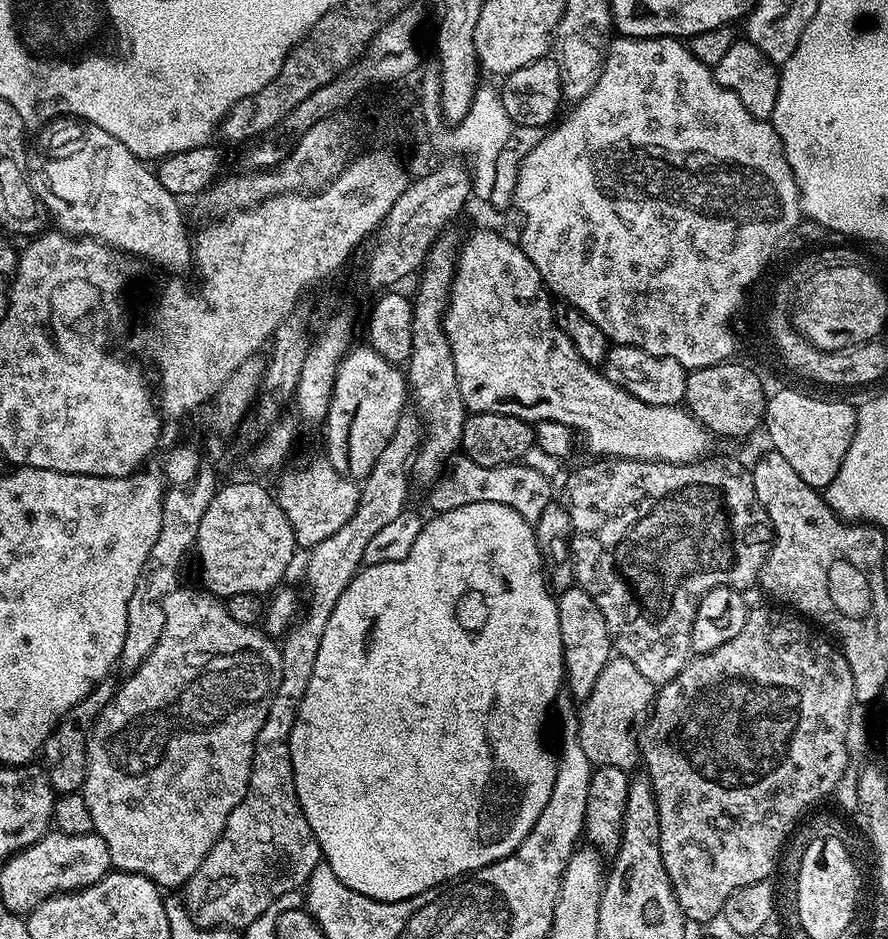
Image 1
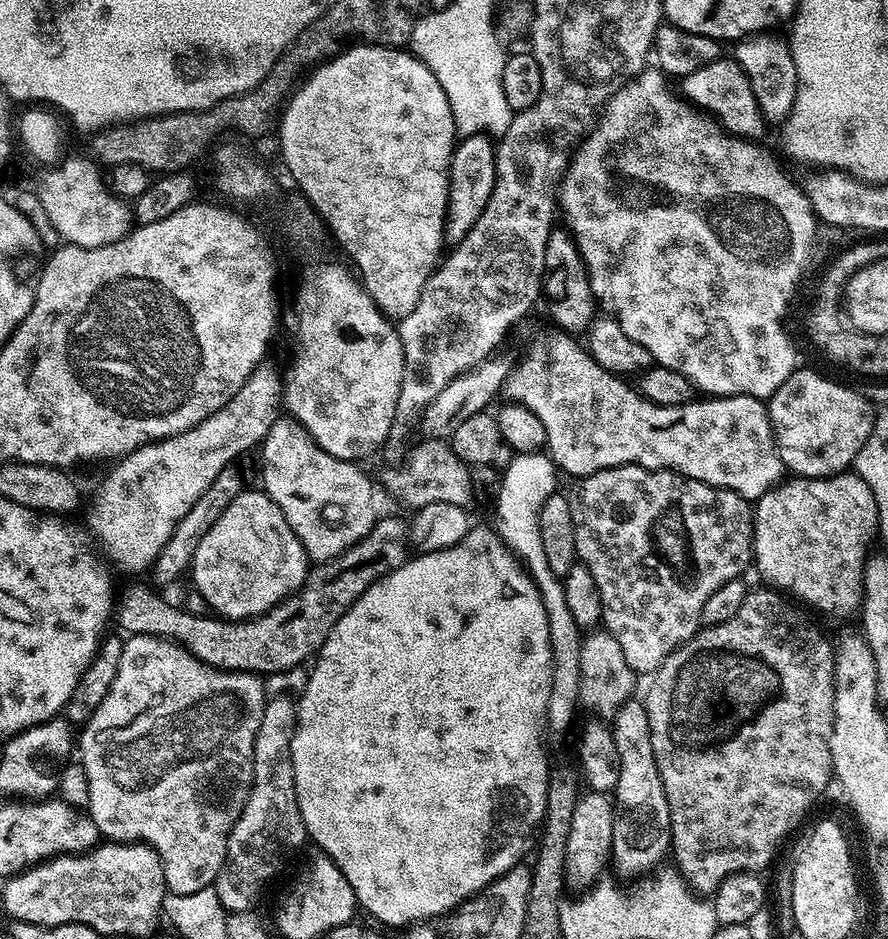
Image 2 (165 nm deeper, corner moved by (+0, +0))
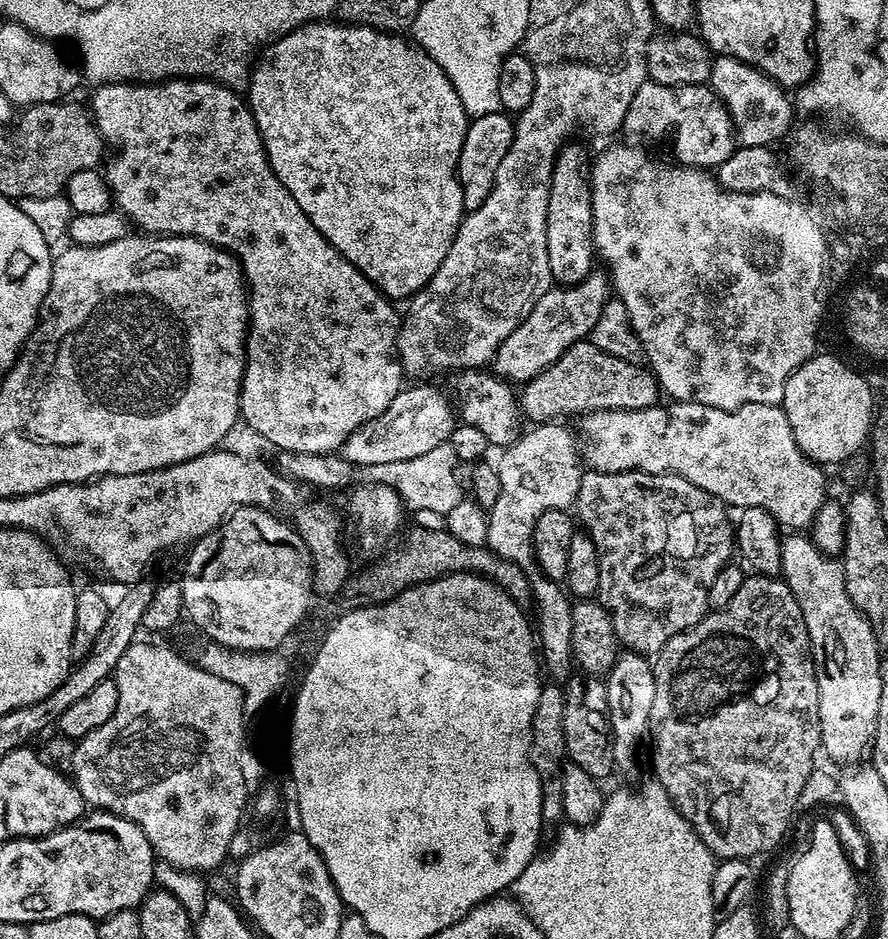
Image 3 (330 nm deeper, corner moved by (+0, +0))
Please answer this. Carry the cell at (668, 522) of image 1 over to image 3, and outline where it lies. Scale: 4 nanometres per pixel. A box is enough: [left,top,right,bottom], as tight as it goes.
[574,471,734,654]

